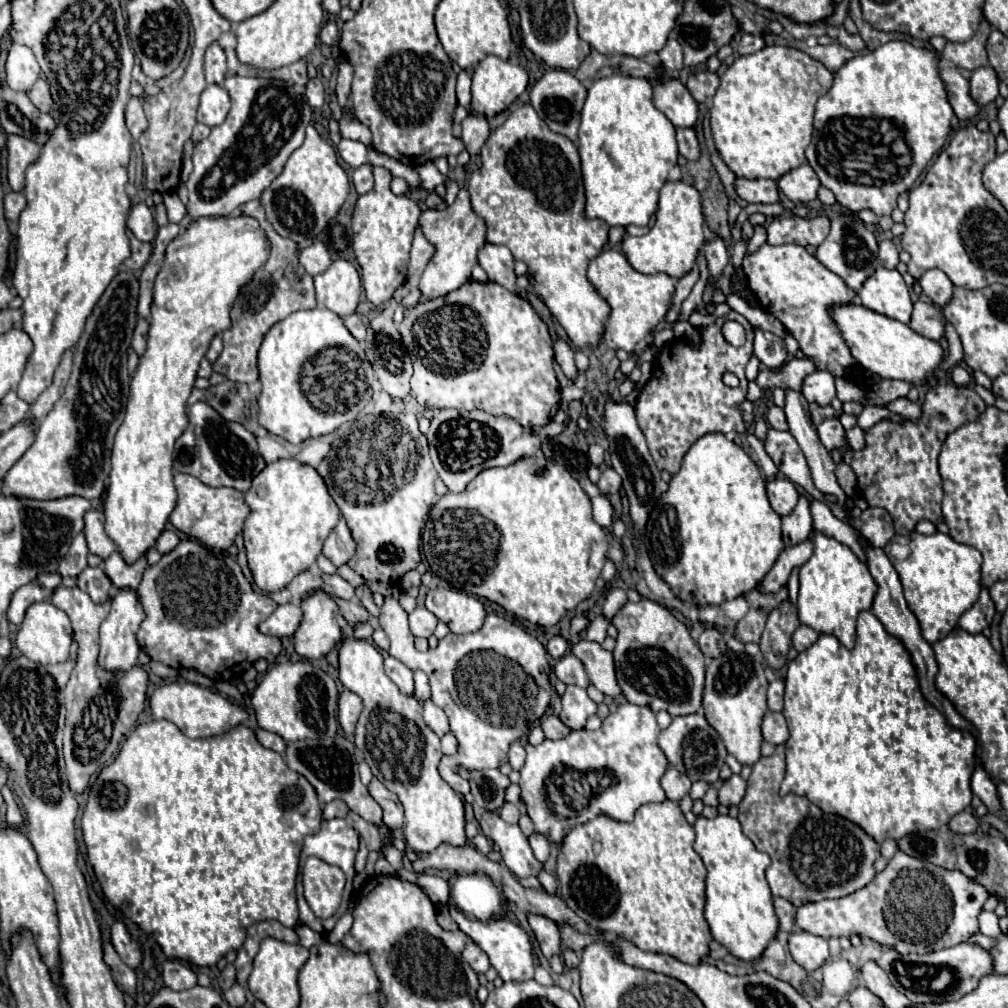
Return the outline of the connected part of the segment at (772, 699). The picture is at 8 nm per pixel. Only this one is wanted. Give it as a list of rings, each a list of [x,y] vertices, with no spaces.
[[[774,680],[768,686],[768,708],[780,712],[782,702],[784,702],[784,680]]]

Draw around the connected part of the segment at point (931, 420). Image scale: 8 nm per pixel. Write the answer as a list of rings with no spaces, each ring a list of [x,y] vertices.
[[[938,382],[926,392],[922,416],[916,422],[906,418],[902,422],[884,418],[864,432],[866,446],[862,450],[846,448],[844,462],[856,472],[858,492],[868,506],[880,506],[892,516],[896,534],[906,536],[906,532],[914,532],[914,526],[920,520],[930,520],[934,524],[944,520],[938,454],[950,432],[974,422],[984,410],[984,400],[972,388]]]

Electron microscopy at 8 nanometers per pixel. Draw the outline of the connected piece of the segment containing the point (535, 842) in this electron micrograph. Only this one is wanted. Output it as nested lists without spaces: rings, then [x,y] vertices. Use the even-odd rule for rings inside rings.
[[[532,834],[532,836],[530,836],[530,846],[532,846],[532,852],[534,852],[536,860],[538,860],[538,862],[546,862],[546,858],[548,858],[548,854],[550,854],[550,844],[548,844],[548,840],[546,840],[544,836],[540,836],[540,834]]]

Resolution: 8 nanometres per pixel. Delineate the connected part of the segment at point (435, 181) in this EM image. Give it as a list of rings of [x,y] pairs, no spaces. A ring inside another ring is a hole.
[[[432,162],[420,164],[416,170],[420,174],[420,180],[422,180],[422,188],[424,190],[434,190],[434,186],[438,186],[438,184],[444,184],[446,186],[450,182],[450,178],[448,176],[442,176]]]

